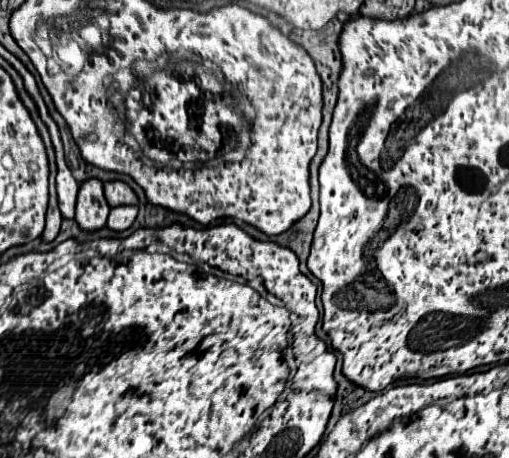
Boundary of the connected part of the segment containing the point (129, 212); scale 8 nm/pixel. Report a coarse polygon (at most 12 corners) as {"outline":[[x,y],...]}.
{"outline":[[136,207],[110,211],[108,229],[126,231],[134,219]]}

